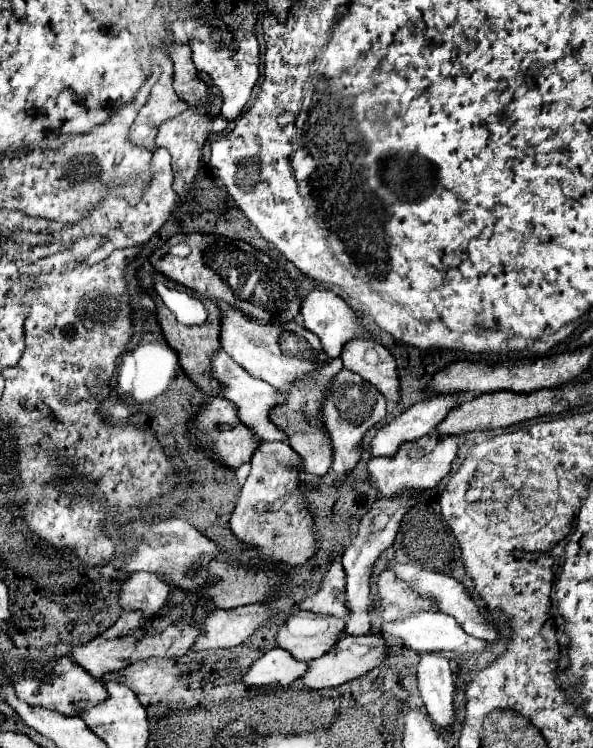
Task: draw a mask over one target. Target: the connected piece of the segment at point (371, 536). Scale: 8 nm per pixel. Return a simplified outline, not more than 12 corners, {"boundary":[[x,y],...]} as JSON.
{"boundary":[[419,493],[383,497],[341,557],[345,633],[371,631],[371,569]]}

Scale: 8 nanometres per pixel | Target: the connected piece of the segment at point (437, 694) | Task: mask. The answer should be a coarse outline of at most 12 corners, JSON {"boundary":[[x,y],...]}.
{"boundary":[[423,653],[417,679],[433,723],[451,729],[455,683],[449,661]]}

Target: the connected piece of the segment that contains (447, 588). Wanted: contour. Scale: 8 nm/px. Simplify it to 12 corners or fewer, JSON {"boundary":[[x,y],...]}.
{"boundary":[[389,565],[473,637],[499,641],[465,585],[419,565]]}

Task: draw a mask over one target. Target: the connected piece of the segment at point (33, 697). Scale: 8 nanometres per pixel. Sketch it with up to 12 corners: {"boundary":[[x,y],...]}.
{"boundary":[[69,657],[13,681],[17,697],[65,717],[109,699]]}

